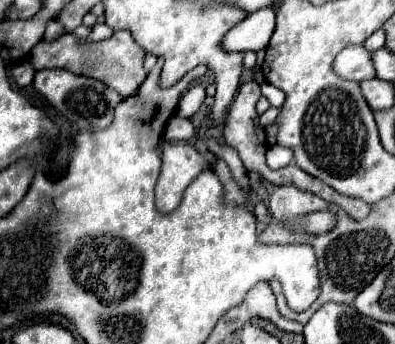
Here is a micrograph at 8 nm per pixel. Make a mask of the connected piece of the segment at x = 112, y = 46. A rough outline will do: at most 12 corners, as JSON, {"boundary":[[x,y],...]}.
{"boundary":[[129,32],[87,44],[41,40],[35,70],[99,78],[121,96],[145,80],[145,50]]}

